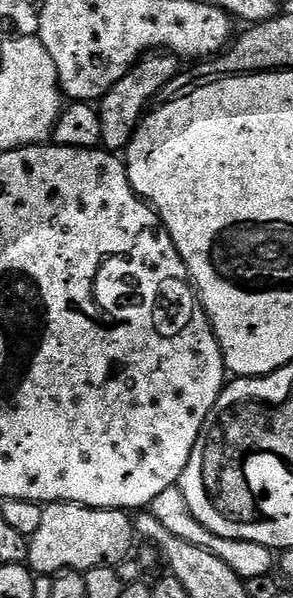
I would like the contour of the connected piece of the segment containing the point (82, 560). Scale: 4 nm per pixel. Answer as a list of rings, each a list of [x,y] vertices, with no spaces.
[[[52,503],[45,508],[42,524],[28,542],[27,564],[36,575],[51,575],[63,569],[87,571],[99,565],[115,567],[131,554],[128,552],[132,549],[132,541],[134,542],[134,521],[125,510],[86,509],[82,505]]]

